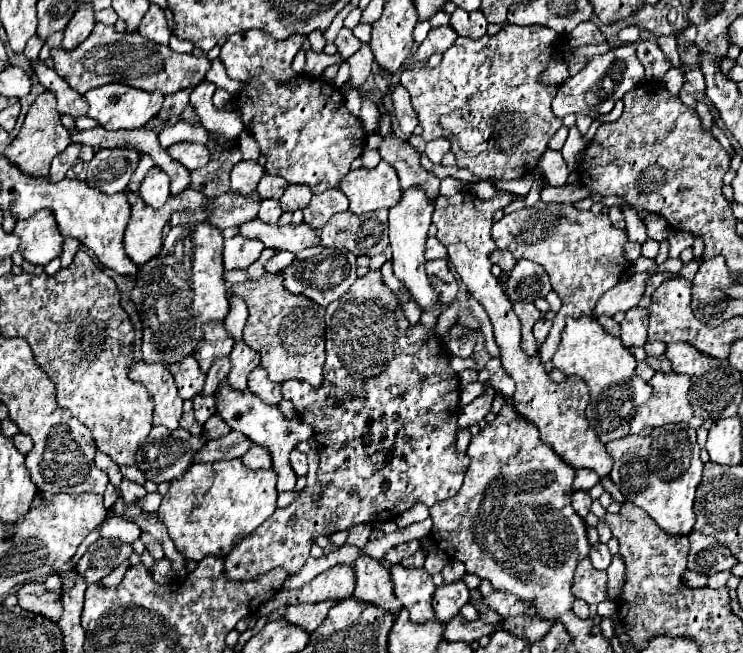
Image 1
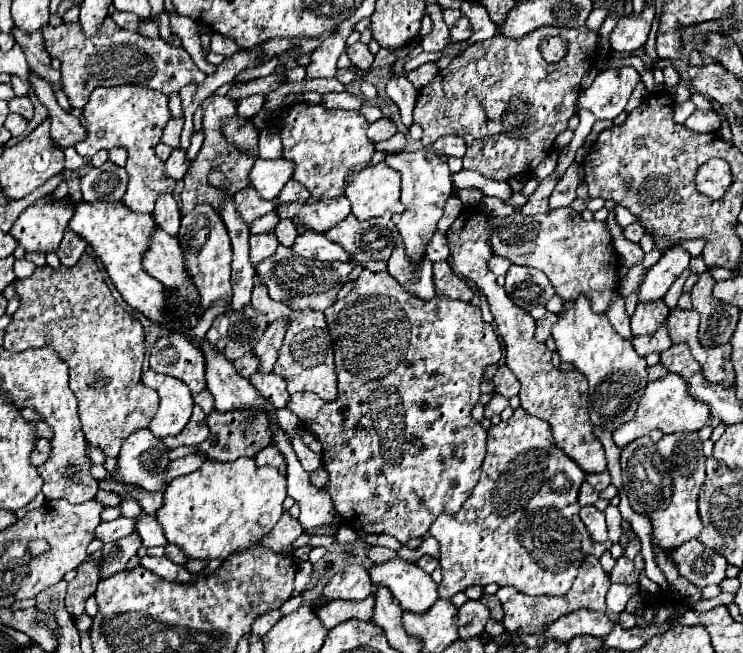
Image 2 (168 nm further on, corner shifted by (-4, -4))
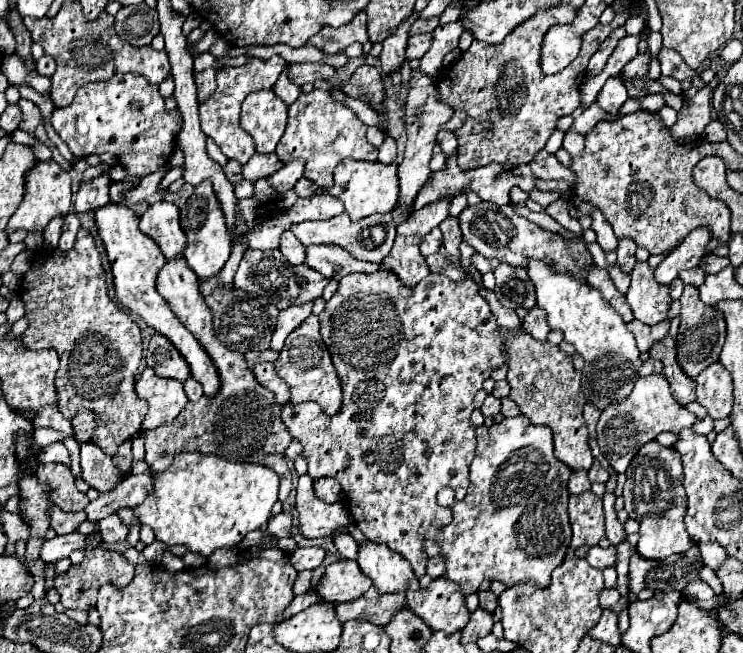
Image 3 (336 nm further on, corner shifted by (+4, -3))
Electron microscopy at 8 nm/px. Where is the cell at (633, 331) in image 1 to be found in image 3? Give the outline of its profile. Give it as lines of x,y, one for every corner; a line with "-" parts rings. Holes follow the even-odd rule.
636,263
632,271
632,285
626,293
634,317
646,325
656,325
668,317
670,287
654,281
654,269
648,263

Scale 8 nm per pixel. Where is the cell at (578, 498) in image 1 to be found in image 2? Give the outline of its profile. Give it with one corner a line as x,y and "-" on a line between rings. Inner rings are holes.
584,482
580,488
580,494
578,494
580,506
592,506
596,500
598,500
598,492
592,490
592,486
588,482

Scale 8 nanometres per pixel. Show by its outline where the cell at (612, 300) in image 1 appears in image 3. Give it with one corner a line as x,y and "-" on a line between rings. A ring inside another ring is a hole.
696,229
692,231
680,247
676,247
656,269
656,281
662,285
670,285
680,271
684,269
694,269
700,265
702,257
706,255
706,245
710,243
712,233
710,229

